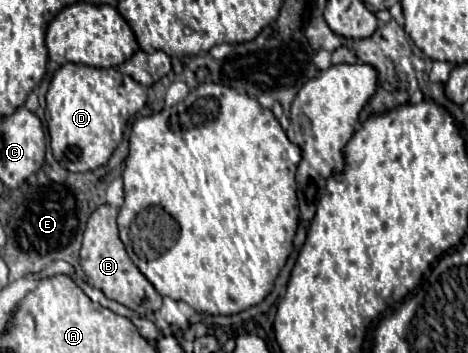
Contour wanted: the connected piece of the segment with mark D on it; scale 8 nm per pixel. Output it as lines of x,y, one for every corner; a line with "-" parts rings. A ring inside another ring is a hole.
64,64
52,78
46,94
46,122
52,154
70,172
88,172
104,166
122,142
128,120
146,104
144,88
114,68

